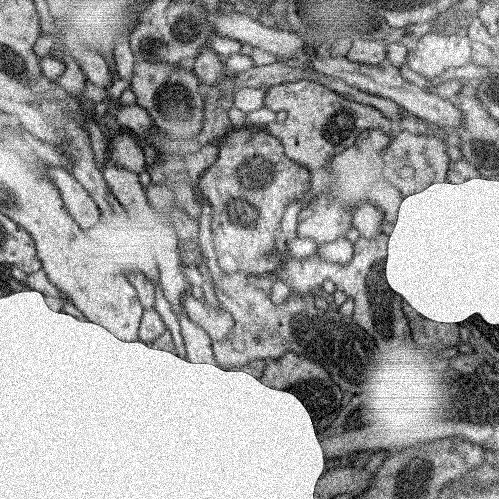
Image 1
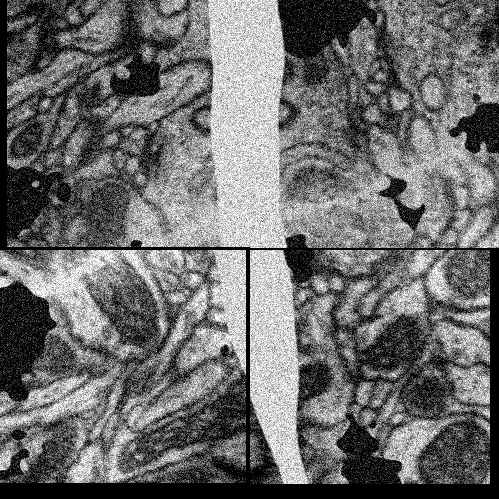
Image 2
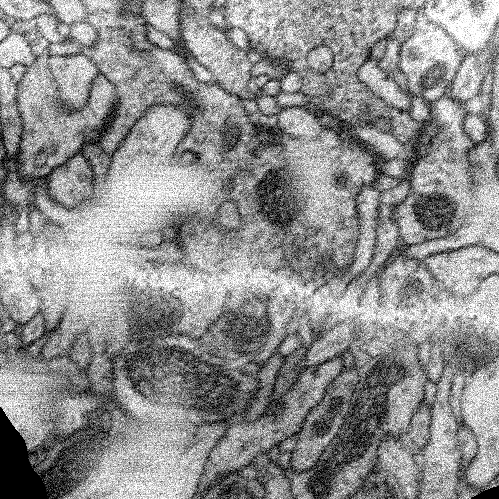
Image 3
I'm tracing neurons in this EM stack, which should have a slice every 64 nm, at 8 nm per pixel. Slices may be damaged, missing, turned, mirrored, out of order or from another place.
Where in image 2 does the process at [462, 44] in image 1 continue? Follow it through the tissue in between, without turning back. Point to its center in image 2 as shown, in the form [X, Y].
[473, 387]

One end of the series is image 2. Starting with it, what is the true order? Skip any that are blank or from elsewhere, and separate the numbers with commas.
2, 3, 1

